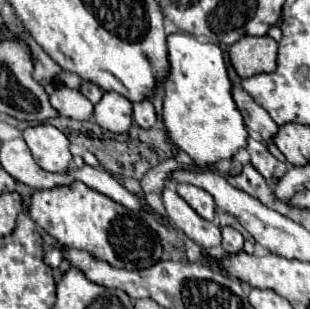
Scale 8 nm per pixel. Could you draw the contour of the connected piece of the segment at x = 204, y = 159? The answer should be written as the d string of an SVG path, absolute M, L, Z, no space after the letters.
M172 33L168 35L168 55L170 55L170 77L164 83L164 111L162 121L170 141L184 153L188 153L196 165L214 165L220 159L230 159L240 147L246 147L248 131L232 99L232 83L228 79L228 69L224 61L224 53L216 43L198 41L188 33Z

